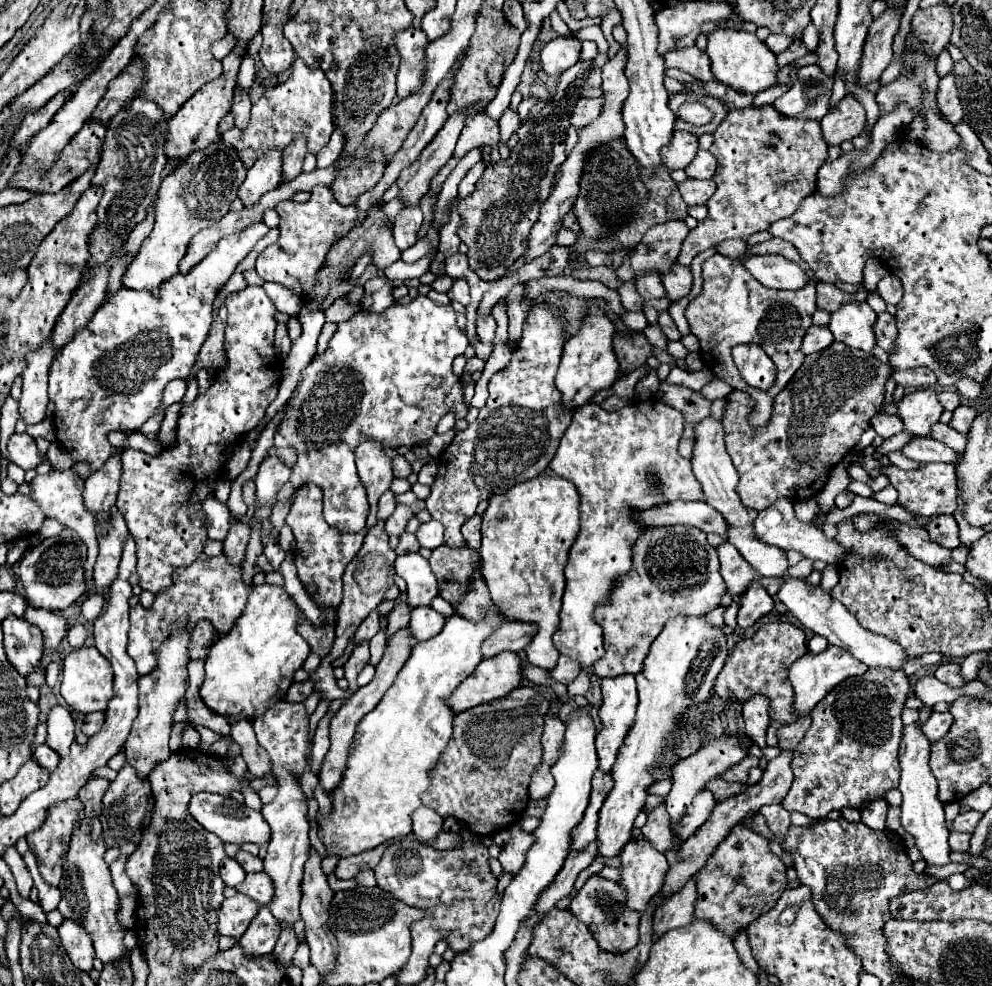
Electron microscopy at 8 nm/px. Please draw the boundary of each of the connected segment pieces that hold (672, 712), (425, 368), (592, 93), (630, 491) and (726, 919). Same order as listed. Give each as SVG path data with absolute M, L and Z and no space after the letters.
M675 616L675 618L671 618L665 624L665 628L661 630L661 634L657 636L657 640L651 644L651 650L643 662L643 670L637 674L639 706L637 706L633 730L629 730L629 734L625 738L625 746L621 748L621 754L617 756L617 762L611 770L615 786L599 810L597 840L599 840L599 852L603 856L617 856L623 850L623 846L631 840L633 820L643 810L643 804L647 798L647 788L651 784L655 784L653 768L661 766L661 762L665 760L665 748L669 746L671 736L677 730L681 714L693 706L707 702L707 698L711 696L713 680L717 678L721 666L725 664L725 658L727 658L727 636L723 634L721 626L709 624L705 620L705 616Z
M419 294L411 304L395 302L379 314L361 310L347 322L339 322L327 350L313 356L303 368L299 384L287 402L285 416L277 426L275 446L297 450L297 462L291 468L289 482L295 488L311 482L323 490L325 518L331 526L343 532L359 532L365 526L369 502L365 486L361 486L355 472L355 448L363 440L377 440L389 448L415 446L435 434L439 418L447 414L449 408L455 406L457 418L467 414L461 384L451 370L455 356L463 354L467 346L467 336L455 324L453 306L439 306Z
M599 52L595 60L577 62L577 66L565 70L559 76L559 86L553 100L549 100L541 114L525 120L517 130L519 142L515 148L511 148L513 158L487 166L485 174L475 186L475 192L459 202L459 214L463 220L459 236L469 248L467 256L471 270L475 270L483 280L489 282L493 278L501 278L501 274L505 274L507 268L521 254L525 254L529 232L537 222L539 208L551 192L555 168L567 158L565 136L567 128L571 126L571 108L581 98L601 96L601 68L607 62L609 54Z
M643 400L617 412L605 412L603 408L599 408L599 404L585 404L573 414L573 422L569 430L565 430L557 454L549 464L555 474L571 480L581 496L581 532L571 546L565 566L567 586L563 594L561 624L553 634L553 644L563 656L577 660L579 668L589 672L591 676L593 664L605 654L603 630L595 622L595 610L609 602L609 596L617 586L617 578L633 568L633 546L647 530L647 526L633 516L675 500L703 500L703 490L701 486L697 486L697 480L691 472L691 460L683 458L677 452L683 430L683 414L663 404L661 400Z
M737 824L729 836L717 846L717 850L709 856L709 862L699 870L697 874L697 902L695 902L695 918L705 918L713 922L719 930L725 934L733 934L739 928L749 926L753 920L757 920L761 914L769 912L777 898L785 892L787 888L787 868L781 862L779 856L775 856L769 848L769 838L757 834L755 830L747 828L745 824Z

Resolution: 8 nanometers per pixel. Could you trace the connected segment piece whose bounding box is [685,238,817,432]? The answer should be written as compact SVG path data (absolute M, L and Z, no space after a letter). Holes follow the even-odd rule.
M771 238L767 242L751 246L749 254L779 254L779 256L795 262L799 268L803 268L805 274L809 276L809 284L799 290L771 290L771 288L761 286L745 270L745 266L739 260L731 260L721 254L715 254L703 262L705 284L703 284L701 294L687 306L685 316L689 320L691 332L701 340L703 362L723 382L727 382L735 390L747 392L755 400L755 406L749 414L749 426L753 426L753 430L759 432L773 414L775 396L787 386L787 382L793 378L793 374L799 370L799 366L803 362L803 354L799 352L799 348L801 348L801 340L803 340L807 328L811 326L811 316L817 310L817 306L815 306L813 272L801 260L799 252L795 250L795 246L791 246L791 242ZM717 260L727 260L727 262L717 262ZM737 344L759 344L771 356L771 360L777 364L777 382L773 384L771 390L763 392L763 390L749 388L749 384L745 384L745 382L739 382L739 378L742 376L731 355L731 348Z

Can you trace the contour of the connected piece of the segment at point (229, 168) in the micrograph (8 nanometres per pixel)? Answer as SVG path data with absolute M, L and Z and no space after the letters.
M223 140L191 154L179 166L179 170L161 182L155 206L155 228L143 240L135 260L127 266L121 284L133 290L153 290L153 294L157 294L157 286L165 278L177 274L179 260L185 256L191 238L203 228L217 224L229 212L229 206L237 198L237 190L245 176L247 170L239 152L231 146L225 146Z

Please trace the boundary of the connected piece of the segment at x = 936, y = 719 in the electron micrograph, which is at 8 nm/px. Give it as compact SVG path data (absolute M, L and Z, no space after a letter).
M933 712L929 720L923 724L923 732L931 742L941 740L953 724L953 716L949 712Z

